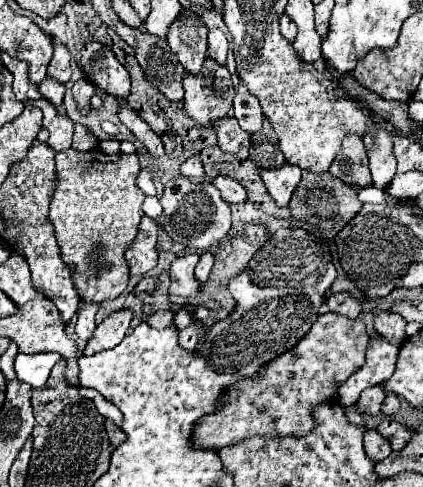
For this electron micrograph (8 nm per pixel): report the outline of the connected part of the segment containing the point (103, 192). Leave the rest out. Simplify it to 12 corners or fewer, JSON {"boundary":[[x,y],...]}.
{"boundary":[[55,155],[49,217],[83,301],[129,283],[139,159]]}

